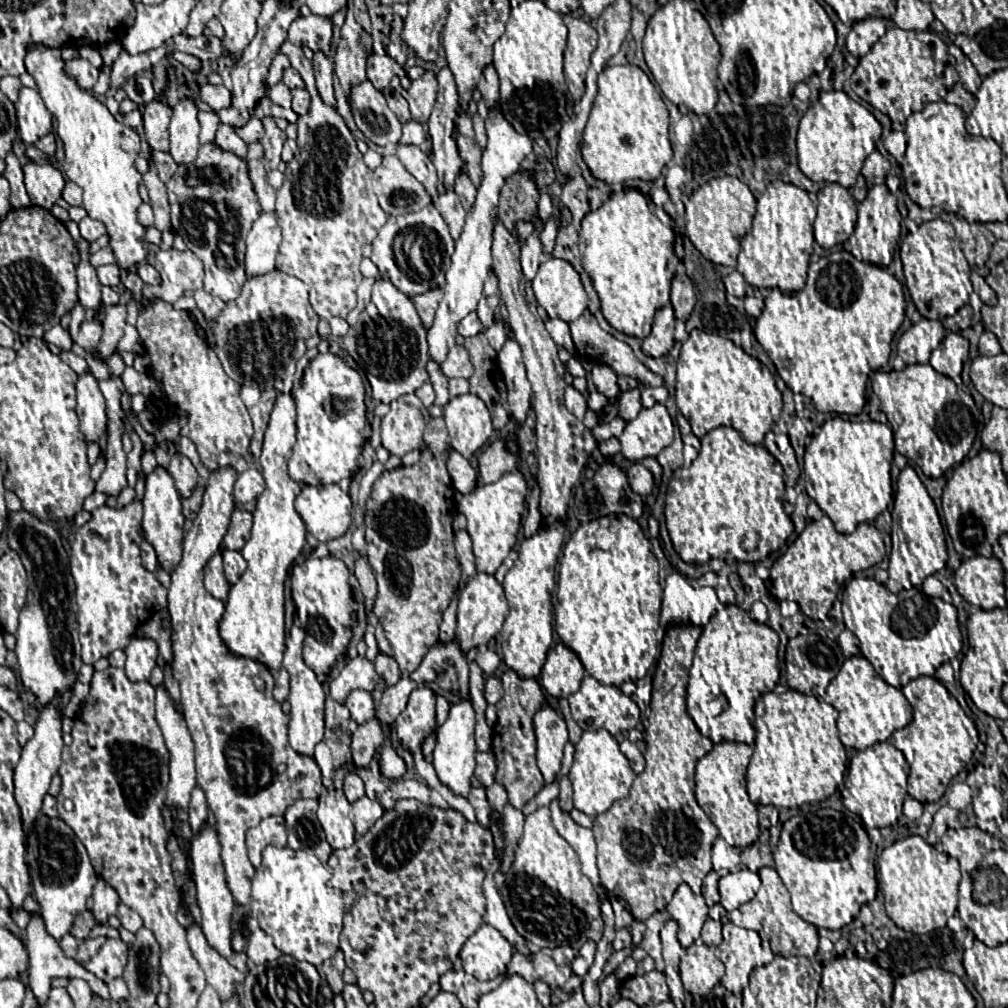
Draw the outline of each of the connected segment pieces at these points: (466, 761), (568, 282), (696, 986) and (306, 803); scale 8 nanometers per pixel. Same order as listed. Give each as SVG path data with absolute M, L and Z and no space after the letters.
M458 702L450 706L448 720L438 730L438 744L434 748L434 768L440 782L450 788L456 796L468 798L472 790L472 778L476 768L476 744L474 744L474 710L470 702Z
M550 256L542 262L532 280L532 290L550 318L572 322L587 310L588 296L580 276L566 260Z
M694 942L680 960L680 978L690 994L708 994L722 978L724 964L704 942Z
M300 798L288 806L284 820L288 830L288 846L294 850L306 850L326 864L332 848L328 846L320 822L316 818L318 802L312 798Z

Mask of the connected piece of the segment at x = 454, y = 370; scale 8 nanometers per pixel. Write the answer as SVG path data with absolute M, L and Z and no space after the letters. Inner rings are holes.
M462 346L450 348L448 358L440 364L440 370L446 378L470 378L472 376L472 364L470 364L468 352Z

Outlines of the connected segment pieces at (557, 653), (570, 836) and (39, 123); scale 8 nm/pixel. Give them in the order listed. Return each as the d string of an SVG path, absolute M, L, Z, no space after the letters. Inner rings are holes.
M558 644L548 652L548 660L542 666L540 674L540 682L546 694L554 698L568 698L570 694L580 690L582 680L584 680L582 662L570 648Z
M552 800L550 810L552 810L552 820L554 820L554 826L556 826L558 834L574 848L574 852L580 858L582 874L588 876L588 880L594 886L598 886L600 878L598 878L598 868L596 868L596 842L594 842L592 830L578 826L570 818L570 814L564 814L558 806L558 800Z
M22 88L16 102L18 130L24 144L36 144L42 136L52 132L52 114L44 106L38 90Z

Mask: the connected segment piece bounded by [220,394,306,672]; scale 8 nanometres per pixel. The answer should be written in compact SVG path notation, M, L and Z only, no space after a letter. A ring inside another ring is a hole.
M280 394L264 434L264 446L260 456L266 488L256 500L252 536L242 548L242 556L248 562L248 568L230 588L226 612L220 622L220 636L228 650L238 656L258 660L266 664L272 672L282 666L284 654L284 582L290 564L302 553L302 546L306 544L306 526L294 508L294 500L300 494L300 486L288 476L286 470L294 444L296 406L292 396Z

